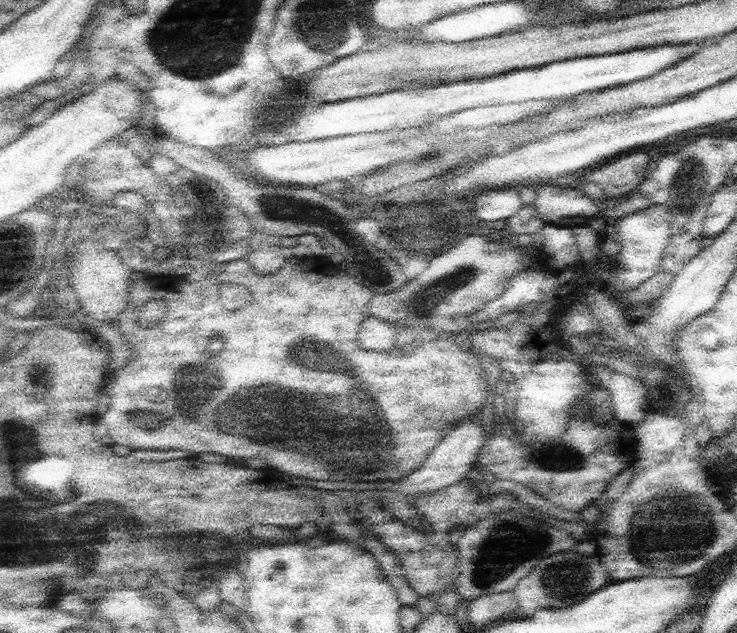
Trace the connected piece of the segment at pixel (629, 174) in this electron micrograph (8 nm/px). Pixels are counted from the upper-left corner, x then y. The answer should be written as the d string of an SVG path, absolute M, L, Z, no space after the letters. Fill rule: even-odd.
M632 150L612 157L598 168L592 168L586 174L586 180L599 184L608 196L622 199L637 190L652 167L652 161L644 150Z

